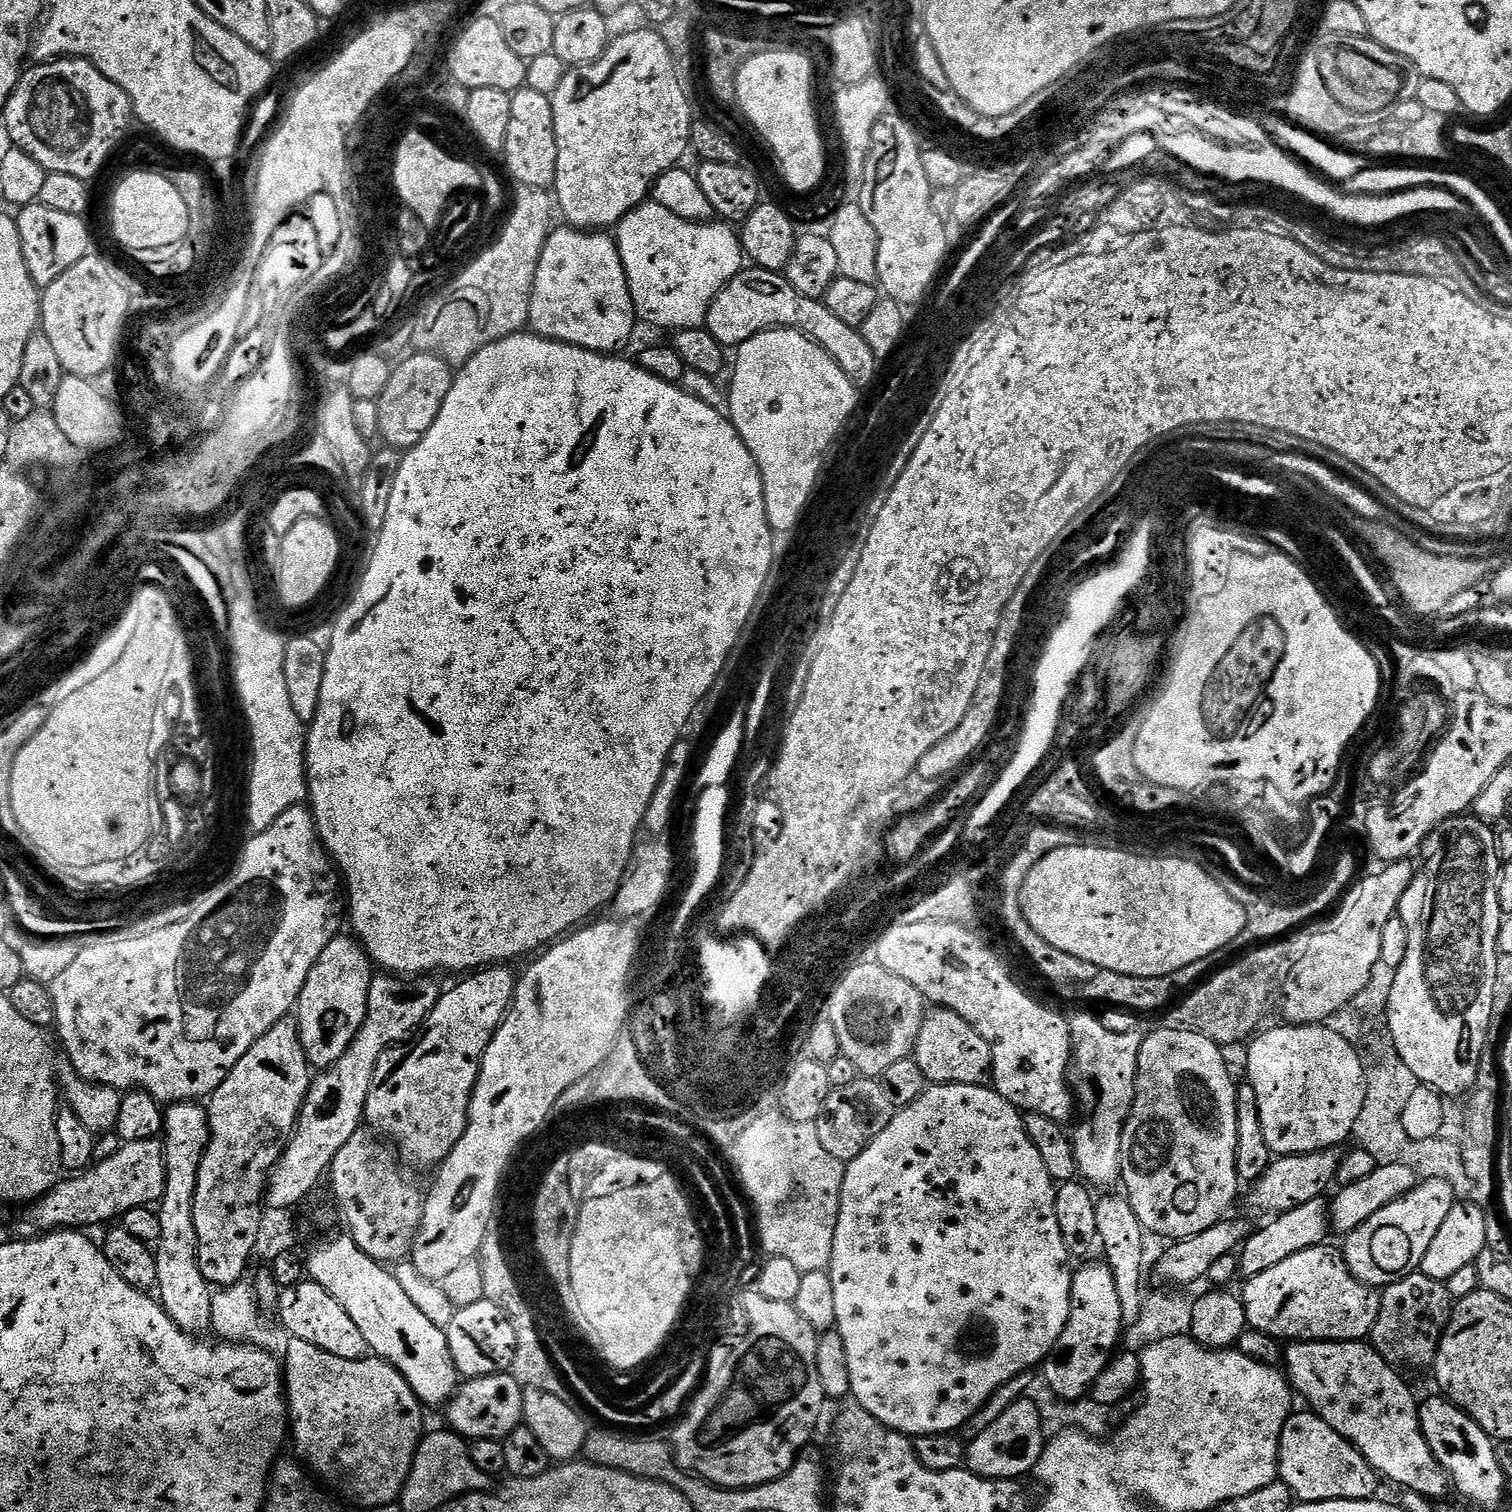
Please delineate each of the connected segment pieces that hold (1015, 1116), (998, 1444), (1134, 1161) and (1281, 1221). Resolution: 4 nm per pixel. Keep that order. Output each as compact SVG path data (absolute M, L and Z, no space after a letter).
M933 1084L924 1089L924 1093L910 1106L899 1109L893 1116L890 1126L858 1154L858 1158L847 1161L844 1169L844 1181L842 1182L842 1198L840 1199L840 1209L838 1210L838 1226L834 1230L834 1250L832 1251L832 1262L826 1271L828 1277L834 1282L834 1314L836 1315L835 1331L842 1334L842 1343L846 1345L846 1366L850 1366L850 1396L859 1407L864 1408L878 1422L882 1422L895 1432L903 1432L909 1438L915 1438L922 1434L949 1434L955 1433L969 1420L984 1403L1006 1382L1010 1382L1015 1376L1020 1376L1023 1372L1035 1369L1043 1365L1048 1359L1052 1348L1058 1342L1066 1322L1070 1318L1070 1302L1072 1301L1072 1274L1073 1269L1068 1268L1070 1257L1066 1250L1066 1242L1062 1242L1062 1230L1058 1230L1058 1218L1054 1218L1054 1198L1056 1197L1057 1185L1054 1183L1050 1170L1046 1170L1046 1165L1042 1163L1042 1154L1030 1142L1030 1138L1024 1129L1024 1116L1006 1098L1002 1098L991 1087L984 1084Z
M1031 1398L1014 1402L998 1422L978 1434L966 1448L966 1467L969 1472L987 1480L1020 1480L1035 1469L1038 1458L1042 1458L1046 1437L1043 1420L1039 1416L1039 1406Z
M1163 1026L1157 1027L1157 1032L1145 1035L1140 1042L1138 1054L1138 1070L1136 1071L1136 1101L1132 1107L1132 1113L1128 1115L1128 1121L1122 1134L1122 1150L1120 1151L1120 1179L1126 1199L1138 1214L1138 1222L1144 1228L1145 1233L1156 1236L1169 1236L1169 1241L1179 1242L1191 1240L1192 1237L1202 1234L1202 1230L1210 1230L1210 1226L1220 1223L1225 1219L1228 1207L1236 1200L1236 1191L1242 1187L1239 1174L1236 1173L1236 1147L1238 1146L1238 1114L1236 1113L1236 1089L1237 1081L1232 1081L1228 1073L1228 1064L1224 1061L1225 1049L1215 1044L1210 1038L1202 1034L1194 1034L1190 1030L1170 1030Z
M1321 1198L1314 1202L1306 1202L1306 1206L1298 1206L1289 1212L1282 1212L1271 1217L1265 1228L1251 1233L1238 1252L1238 1272L1241 1277L1257 1276L1270 1266L1278 1266L1278 1262L1286 1262L1290 1254L1298 1254L1302 1250L1310 1250L1314 1246L1324 1244L1330 1233L1330 1204Z

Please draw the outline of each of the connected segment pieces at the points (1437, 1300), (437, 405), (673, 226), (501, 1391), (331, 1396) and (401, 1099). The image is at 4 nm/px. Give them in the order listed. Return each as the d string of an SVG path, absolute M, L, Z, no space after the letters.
M1417 1270L1383 1289L1370 1343L1390 1365L1399 1366L1401 1369L1431 1369L1435 1365L1438 1346L1448 1328L1453 1307L1454 1301L1448 1292L1447 1283L1426 1278Z
M416 352L409 360L401 359L392 369L392 377L382 390L378 401L379 439L389 448L407 450L413 448L434 426L434 418L438 418L438 410L442 410L442 402L446 402L446 394L450 394L450 386L454 379L453 369L441 358L431 352Z
M651 202L639 204L633 212L626 214L626 218L622 218L619 224L615 225L614 239L620 251L622 266L626 270L636 315L643 323L645 320L656 328L703 329L714 298L746 267L744 248L733 225L727 222L686 222L686 218L670 214L666 206Z
M510 1372L467 1379L446 1408L449 1427L466 1440L502 1440L524 1419L524 1389Z
M295 1338L287 1342L288 1349L282 1355L284 1395L288 1398L290 1440L296 1443L297 1454L313 1473L316 1471L350 1503L368 1510L395 1505L408 1481L418 1446L426 1435L426 1408L414 1390L410 1390L410 1382L406 1382L394 1366L373 1355L363 1360L351 1360L338 1358L338 1354L326 1354L326 1350L318 1350L318 1346L310 1342Z
M489 966L465 975L461 984L454 985L449 992L447 989L441 995L432 1013L425 1018L422 1027L411 1039L399 1046L387 1048L382 1058L378 1058L374 1082L370 1082L370 1094L366 1098L364 1119L373 1133L395 1145L399 1159L405 1165L421 1164L424 1168L431 1164L432 1167L439 1165L440 1161L448 1157L450 1150L458 1146L458 1138L462 1138L468 1125L468 1107L476 1088L476 1080L480 1077L480 1064L496 1036L496 1029L512 1007L512 998L516 994L518 980L515 975L512 977L508 968L511 967Z

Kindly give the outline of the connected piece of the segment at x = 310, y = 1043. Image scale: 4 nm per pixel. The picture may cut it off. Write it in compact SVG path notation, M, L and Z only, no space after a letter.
M337 934L322 950L318 962L302 986L294 1015L300 1027L302 1050L313 1069L332 1068L350 1050L350 1042L366 1022L370 986L374 979L374 965L359 940L351 935Z

